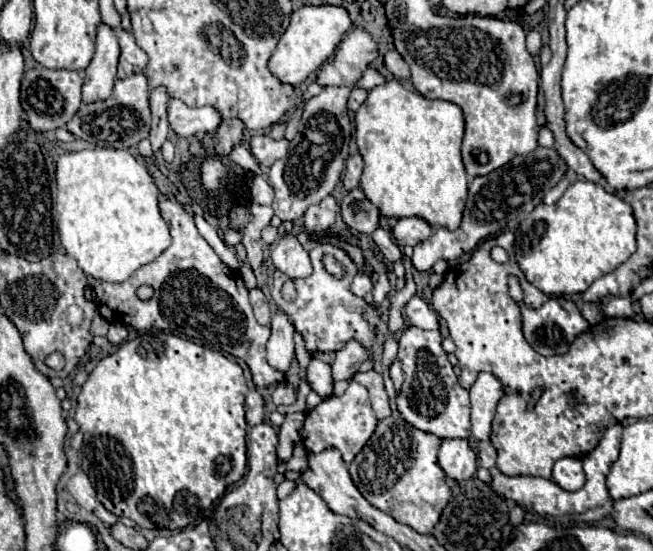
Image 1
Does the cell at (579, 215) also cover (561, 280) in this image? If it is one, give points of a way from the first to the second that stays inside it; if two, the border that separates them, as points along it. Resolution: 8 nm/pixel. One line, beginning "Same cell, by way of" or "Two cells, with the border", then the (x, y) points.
Same cell, by way of (579, 226), (565, 267)

